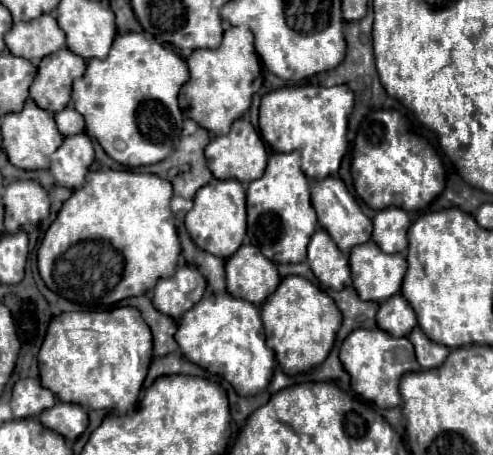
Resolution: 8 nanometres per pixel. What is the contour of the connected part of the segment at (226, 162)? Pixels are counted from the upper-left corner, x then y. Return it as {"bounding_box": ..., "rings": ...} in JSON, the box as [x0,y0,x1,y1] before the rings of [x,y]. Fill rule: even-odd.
{"bounding_box":[205,119,267,183],"rings":[[[237,119],[227,135],[215,137],[205,147],[205,157],[207,157],[207,167],[211,169],[213,177],[217,177],[217,179],[237,179],[241,183],[251,183],[253,179],[259,179],[263,175],[265,163],[267,163],[265,145],[247,119]]]}

